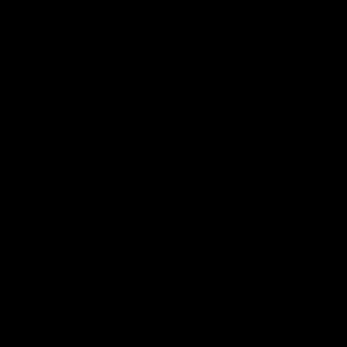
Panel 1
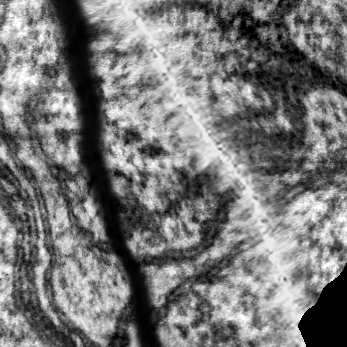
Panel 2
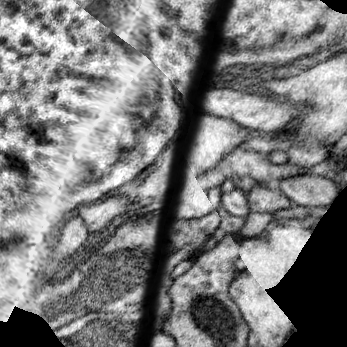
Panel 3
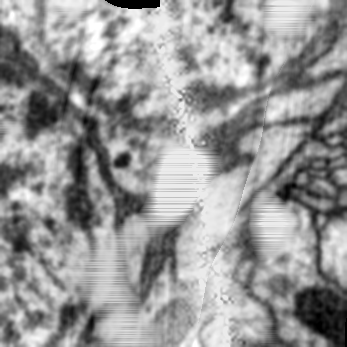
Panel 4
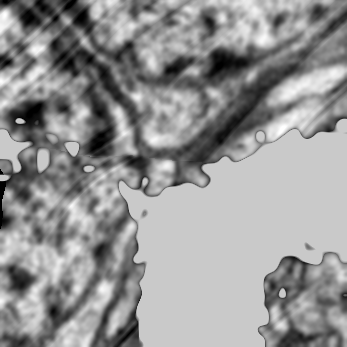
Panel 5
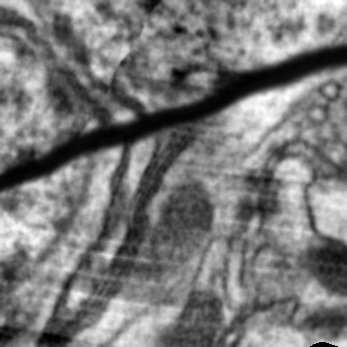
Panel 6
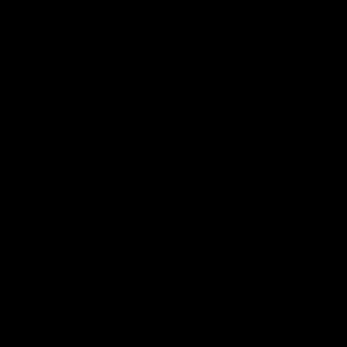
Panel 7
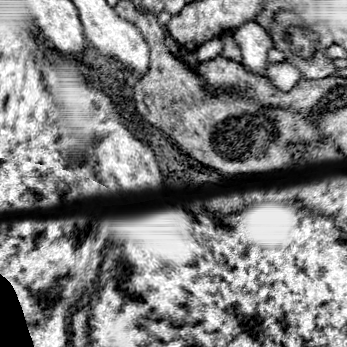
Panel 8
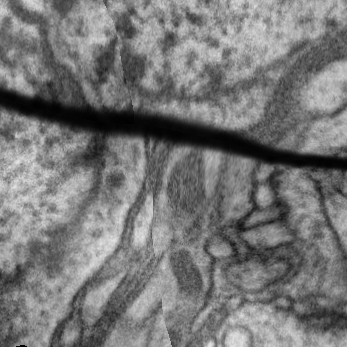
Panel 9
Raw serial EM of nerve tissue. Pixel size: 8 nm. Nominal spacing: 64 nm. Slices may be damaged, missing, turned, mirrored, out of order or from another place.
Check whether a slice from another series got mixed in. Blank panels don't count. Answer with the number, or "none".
2

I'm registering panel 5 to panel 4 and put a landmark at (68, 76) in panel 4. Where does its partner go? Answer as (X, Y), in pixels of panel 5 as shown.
(74, 15)

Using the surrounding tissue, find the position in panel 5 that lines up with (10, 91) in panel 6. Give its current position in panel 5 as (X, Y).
(17, 54)

